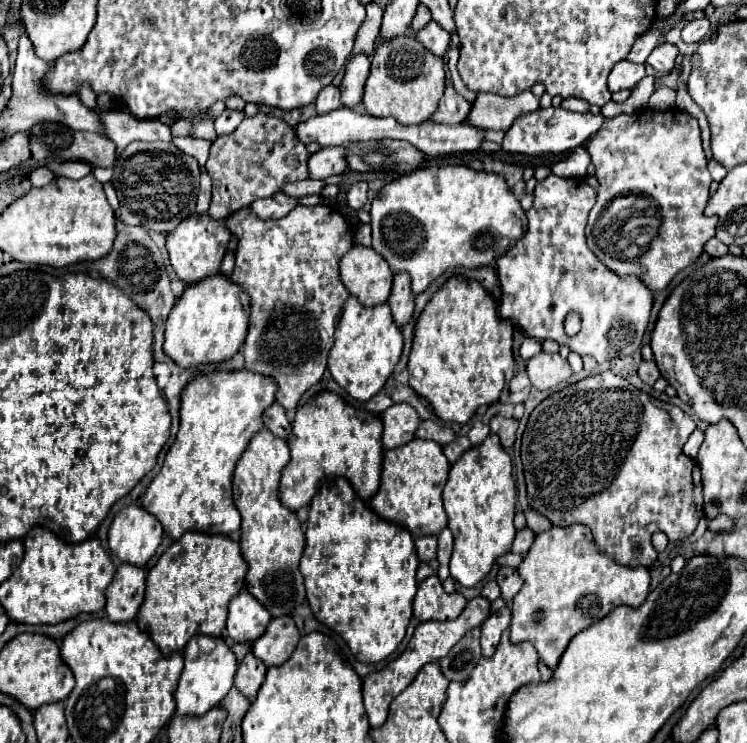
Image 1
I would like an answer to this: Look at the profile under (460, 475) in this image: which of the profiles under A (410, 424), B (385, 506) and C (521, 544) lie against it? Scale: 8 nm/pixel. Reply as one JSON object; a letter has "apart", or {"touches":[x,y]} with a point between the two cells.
{"A":"apart","B":{"touches":[441,496]},"C":{"touches":[513,540]}}

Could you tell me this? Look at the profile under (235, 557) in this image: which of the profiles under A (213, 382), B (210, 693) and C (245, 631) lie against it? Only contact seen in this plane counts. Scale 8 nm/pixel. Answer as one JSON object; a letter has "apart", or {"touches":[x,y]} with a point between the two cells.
{"A":{"touches":[200,532]},"B":{"touches":[185,644]},"C":{"touches":[227,609]}}

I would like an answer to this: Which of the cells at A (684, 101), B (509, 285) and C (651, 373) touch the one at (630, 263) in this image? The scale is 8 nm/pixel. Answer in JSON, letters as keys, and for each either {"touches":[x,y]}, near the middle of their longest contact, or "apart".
{"A":{"touches":[699,127]},"B":{"touches":[601,261]},"C":"apart"}

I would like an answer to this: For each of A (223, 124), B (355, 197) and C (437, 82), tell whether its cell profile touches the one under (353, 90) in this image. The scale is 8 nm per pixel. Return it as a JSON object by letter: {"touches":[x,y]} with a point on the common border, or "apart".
{"A":"apart","B":"apart","C":{"touches":[367,78]}}

